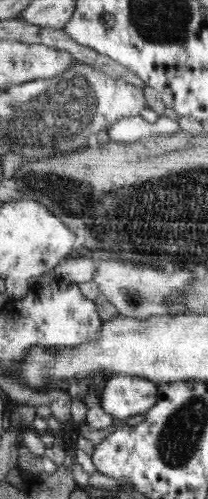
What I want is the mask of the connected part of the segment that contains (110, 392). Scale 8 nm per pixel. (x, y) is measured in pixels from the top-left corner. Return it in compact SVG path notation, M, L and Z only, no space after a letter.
M115 374L106 381L99 406L114 420L125 420L154 407L159 389L160 386L145 378Z

